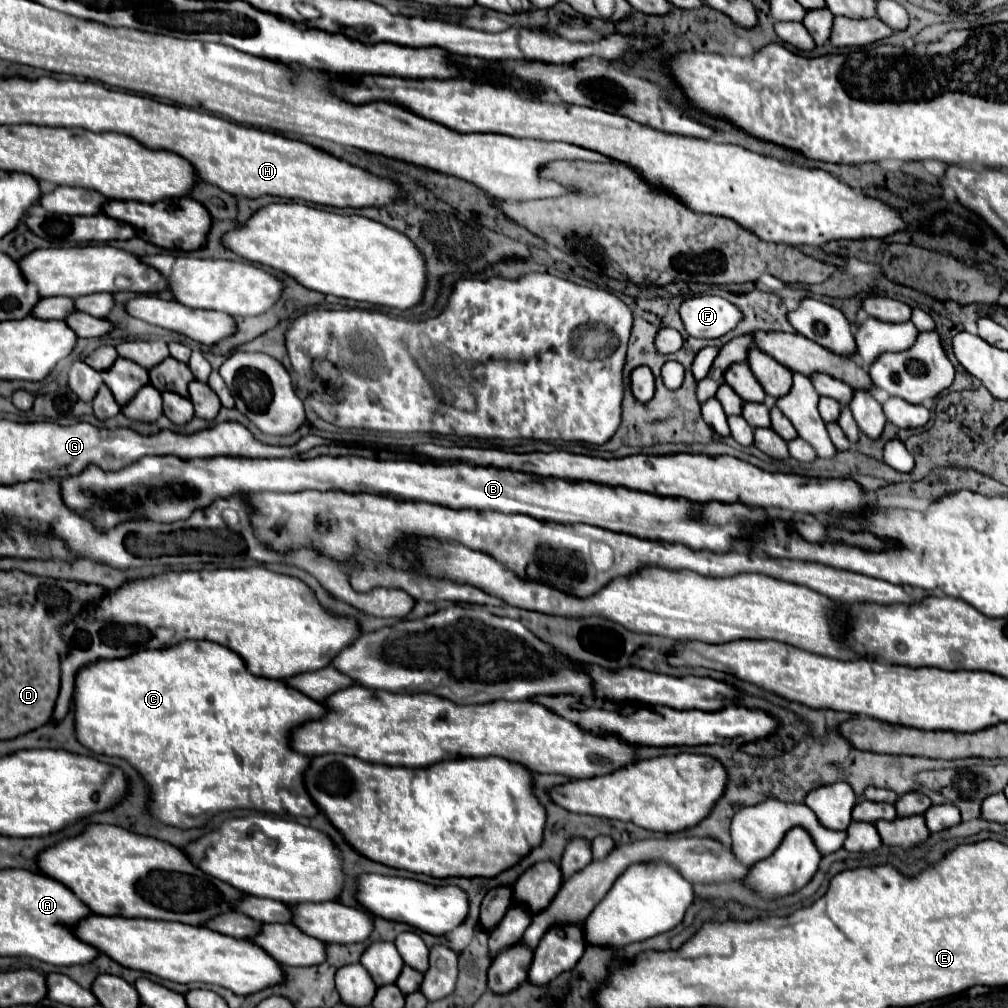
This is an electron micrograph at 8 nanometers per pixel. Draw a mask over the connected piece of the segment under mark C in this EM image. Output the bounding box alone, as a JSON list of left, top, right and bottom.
[76,640,328,828]

